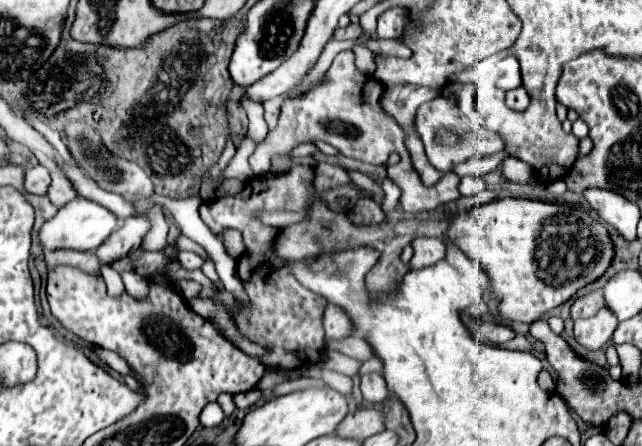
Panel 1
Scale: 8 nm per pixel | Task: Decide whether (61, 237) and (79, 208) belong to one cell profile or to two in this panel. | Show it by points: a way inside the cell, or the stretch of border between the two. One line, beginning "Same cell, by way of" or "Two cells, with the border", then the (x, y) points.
Same cell, by way of (59, 235)

